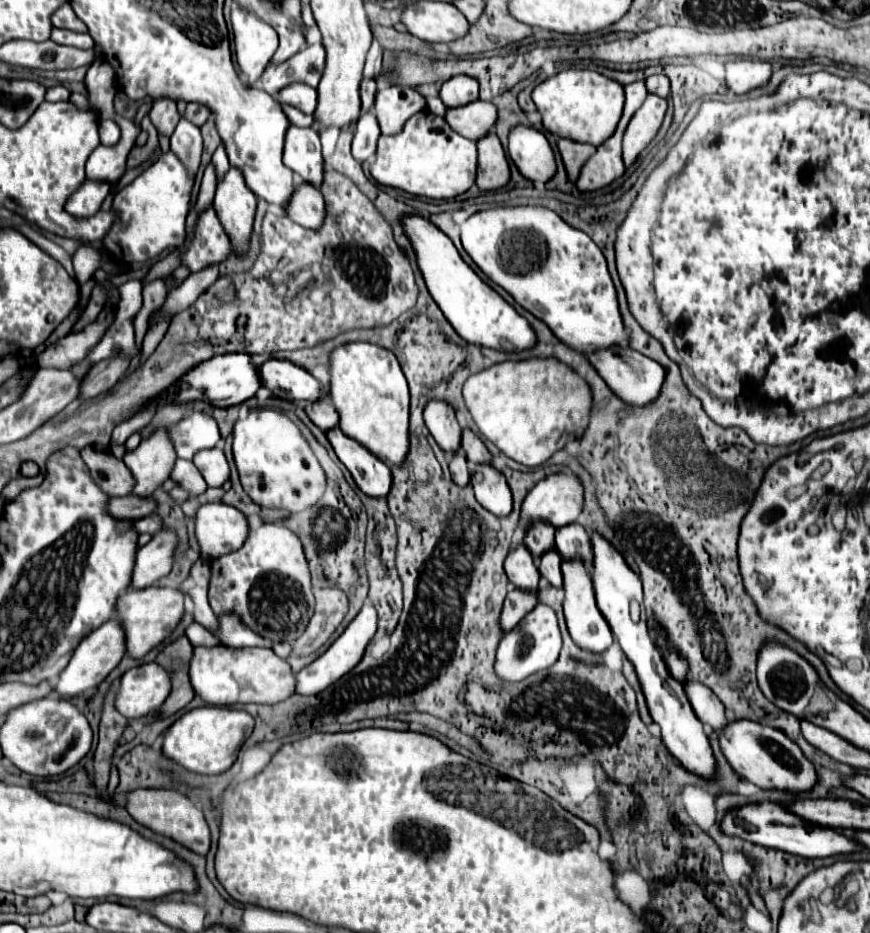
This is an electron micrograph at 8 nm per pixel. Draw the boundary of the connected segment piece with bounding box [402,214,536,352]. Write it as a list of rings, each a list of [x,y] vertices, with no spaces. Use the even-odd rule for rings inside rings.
[[[408,214],[402,218],[402,228],[412,242],[416,262],[430,296],[434,298],[446,320],[452,324],[452,328],[466,342],[496,348],[502,352],[520,352],[536,342],[536,334],[530,324],[508,302],[504,302],[498,292],[494,292],[478,278],[478,274],[462,260],[454,242],[446,238],[446,234],[438,230],[438,226],[434,226],[426,216]]]

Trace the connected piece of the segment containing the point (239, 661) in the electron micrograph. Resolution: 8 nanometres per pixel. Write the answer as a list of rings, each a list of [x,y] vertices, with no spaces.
[[[216,646],[216,648],[194,648],[194,656],[190,662],[190,682],[194,692],[200,694],[212,706],[230,706],[230,704],[276,704],[296,694],[296,676],[290,664],[278,658],[268,648],[238,648],[230,650],[230,646]]]

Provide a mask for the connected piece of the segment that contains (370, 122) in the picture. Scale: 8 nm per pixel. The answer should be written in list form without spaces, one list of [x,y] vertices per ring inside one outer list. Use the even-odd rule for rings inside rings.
[[[362,114],[356,122],[356,134],[352,140],[352,156],[358,162],[372,160],[376,156],[376,142],[380,138],[380,126],[374,114]]]

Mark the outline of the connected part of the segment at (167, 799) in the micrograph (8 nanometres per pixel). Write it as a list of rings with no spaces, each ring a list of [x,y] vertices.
[[[138,788],[126,794],[126,810],[128,814],[142,826],[150,828],[156,834],[168,836],[174,842],[186,846],[188,850],[206,856],[210,850],[210,828],[204,820],[204,814],[180,792],[168,788]]]

